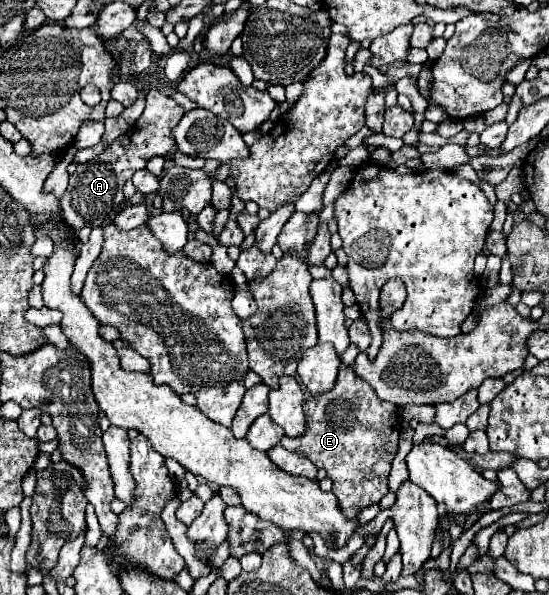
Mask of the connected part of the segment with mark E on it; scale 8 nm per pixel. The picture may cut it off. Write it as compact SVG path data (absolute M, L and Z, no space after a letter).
M340 365L336 385L330 393L308 397L304 401L306 431L298 439L284 439L280 445L288 451L302 453L332 479L332 493L342 505L346 517L356 517L364 507L380 503L388 493L388 473L398 451L400 423L398 407L374 397L370 385L354 377L352 367Z

